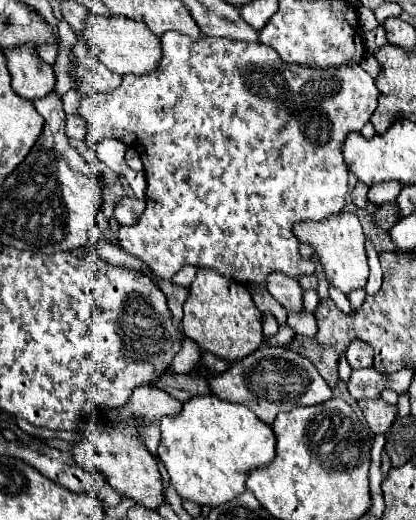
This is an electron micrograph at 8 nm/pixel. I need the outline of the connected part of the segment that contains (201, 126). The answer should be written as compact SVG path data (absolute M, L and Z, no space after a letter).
M167 32L161 36L163 56L171 56L171 68L159 68L157 76L125 76L123 84L111 94L93 94L81 100L81 116L87 120L87 146L95 148L103 138L117 138L125 142L129 148L139 152L141 162L145 166L147 178L147 208L143 218L135 226L121 226L119 244L141 258L159 280L171 280L183 266L191 264L197 268L213 268L225 278L233 278L237 282L251 282L245 286L265 286L265 276L269 272L283 272L287 276L313 274L315 266L311 260L303 260L299 256L299 242L293 236L293 222L299 220L323 220L331 214L343 210L347 196L347 164L343 162L343 138L349 132L361 132L361 128L369 122L371 114L377 108L377 90L373 78L361 68L359 62L347 62L337 68L307 68L299 66L299 72L291 70L287 62L281 62L279 54L263 44L225 40L225 38L209 38L201 36L199 40L191 40L179 32Z

